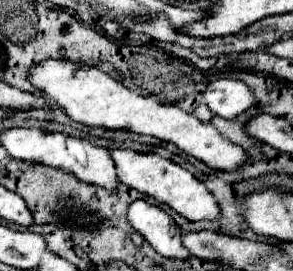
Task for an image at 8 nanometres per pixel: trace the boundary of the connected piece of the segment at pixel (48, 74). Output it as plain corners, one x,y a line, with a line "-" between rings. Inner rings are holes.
48,59
44,65
38,65
30,73
30,81
48,97
52,97
70,119
82,125
104,127
108,131
134,131
140,135
152,135
160,141
178,145
178,149
194,155
198,161
204,161
210,169
238,171
248,161
246,151
222,137
212,123
202,123
194,113
186,113
176,105
160,105
152,97
140,97
96,67

